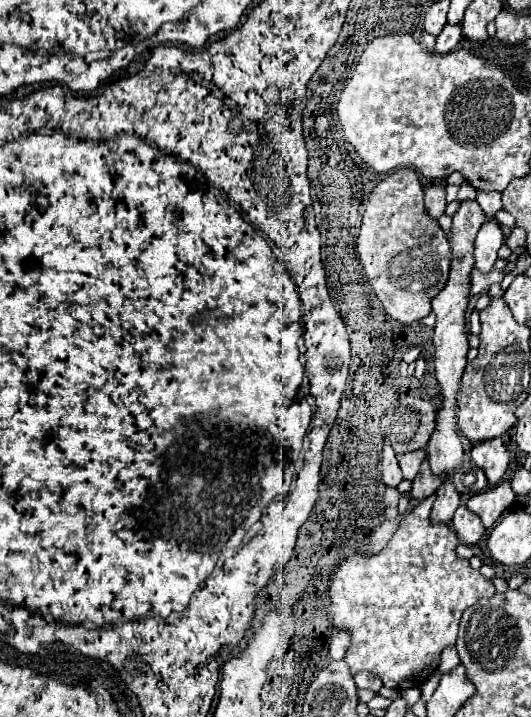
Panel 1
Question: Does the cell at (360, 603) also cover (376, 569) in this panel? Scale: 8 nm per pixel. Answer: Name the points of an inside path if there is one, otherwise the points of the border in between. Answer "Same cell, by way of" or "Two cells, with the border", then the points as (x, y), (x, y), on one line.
Same cell, by way of (369, 586)

